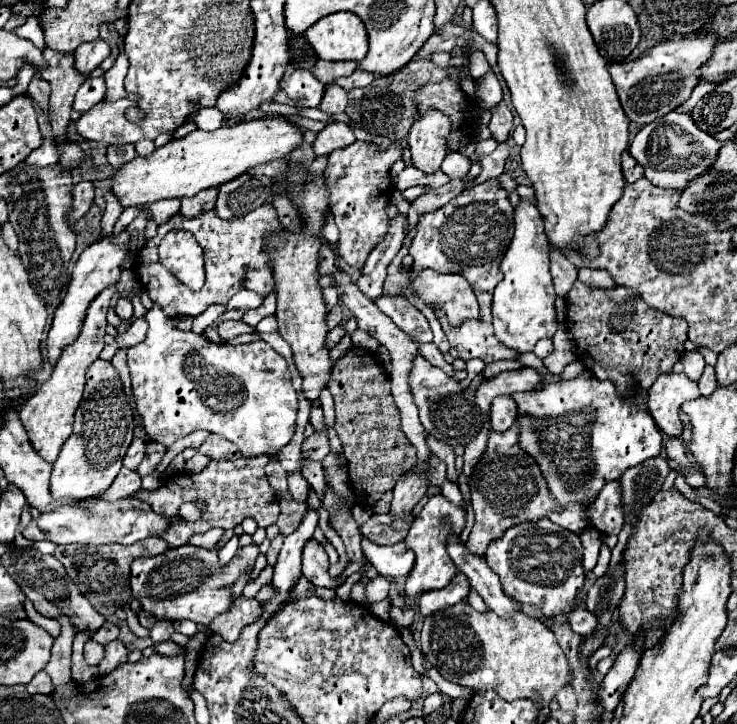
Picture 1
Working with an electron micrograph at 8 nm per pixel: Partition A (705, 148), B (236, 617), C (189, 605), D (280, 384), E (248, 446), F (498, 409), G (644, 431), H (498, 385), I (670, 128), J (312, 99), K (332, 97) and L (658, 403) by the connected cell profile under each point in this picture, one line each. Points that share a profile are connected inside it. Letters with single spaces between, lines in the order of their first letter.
A I
B
C
D E
F
G
H
J
K
L

